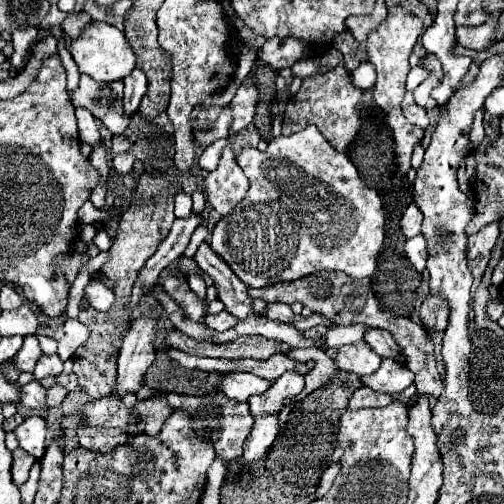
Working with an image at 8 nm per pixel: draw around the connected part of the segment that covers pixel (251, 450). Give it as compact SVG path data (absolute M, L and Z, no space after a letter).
M267 415L267 417L257 417L255 425L243 445L243 459L247 463L255 463L259 461L269 447L273 445L277 437L277 415Z

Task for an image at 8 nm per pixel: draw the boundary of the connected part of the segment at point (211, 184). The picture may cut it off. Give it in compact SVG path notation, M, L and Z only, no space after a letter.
M237 135L227 137L227 145L221 151L219 167L215 171L211 171L203 181L207 201L211 203L213 209L215 209L215 189L221 189L219 191L219 211L221 211L221 215L231 213L233 207L245 197L245 193L249 189L247 177L243 175L243 171L235 163L235 151L233 151L235 141L237 141Z

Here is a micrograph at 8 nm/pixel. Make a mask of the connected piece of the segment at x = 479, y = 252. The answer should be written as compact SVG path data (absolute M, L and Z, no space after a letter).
M489 223L481 231L477 231L473 237L469 237L467 259L469 259L469 267L473 271L473 277L483 275L491 249L497 243L497 237L499 237L499 223Z

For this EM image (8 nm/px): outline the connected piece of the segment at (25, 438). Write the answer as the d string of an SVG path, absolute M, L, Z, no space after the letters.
M27 417L17 429L15 435L19 439L21 449L25 449L29 455L41 459L45 453L45 435L47 425L43 417Z

